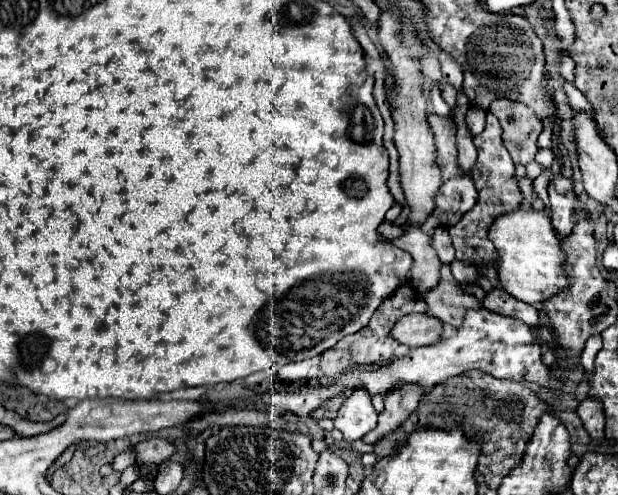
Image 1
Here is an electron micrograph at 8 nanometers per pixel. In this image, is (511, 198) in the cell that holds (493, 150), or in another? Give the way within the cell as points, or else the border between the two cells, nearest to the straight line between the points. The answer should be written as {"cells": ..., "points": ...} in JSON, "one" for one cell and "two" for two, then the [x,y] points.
{"cells":"one","points":[[495,175]]}

